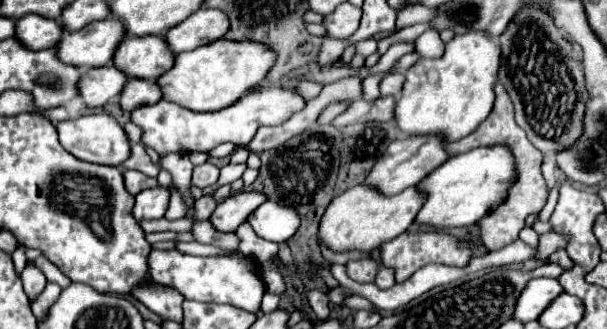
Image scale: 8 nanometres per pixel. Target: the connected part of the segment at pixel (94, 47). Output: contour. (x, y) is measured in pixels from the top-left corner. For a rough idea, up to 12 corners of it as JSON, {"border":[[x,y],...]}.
{"border":[[107,17],[59,39],[57,59],[79,69],[111,65],[123,37]]}

